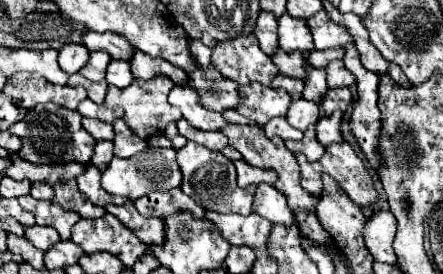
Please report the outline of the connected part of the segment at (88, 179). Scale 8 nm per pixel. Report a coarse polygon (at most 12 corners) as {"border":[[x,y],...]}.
{"border":[[91,163],[77,177],[79,189],[91,203],[123,205],[125,197],[103,193],[101,173]]}

